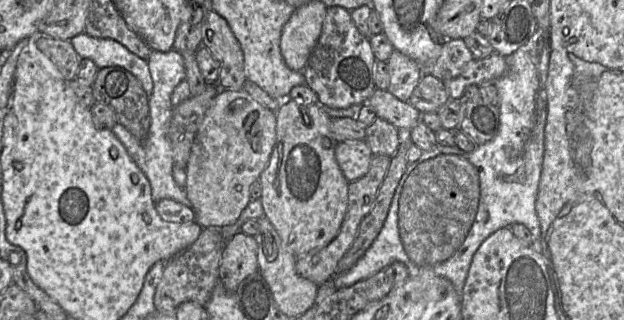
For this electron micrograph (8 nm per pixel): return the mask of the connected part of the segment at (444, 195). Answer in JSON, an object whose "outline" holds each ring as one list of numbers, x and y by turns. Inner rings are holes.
{"outline":[[537,26,524,45,506,56,507,72,495,81,499,95,500,128,492,140,476,146,471,152,465,152,456,145,437,144,432,150,423,151,416,161,408,163,379,234,352,268,332,278,337,288,350,287,399,261,406,265,409,276,434,273,449,279,457,292,462,293,473,256,492,233,521,223,530,230,534,239,540,240,541,225,536,213,536,200,545,151,550,53,549,31]]}

